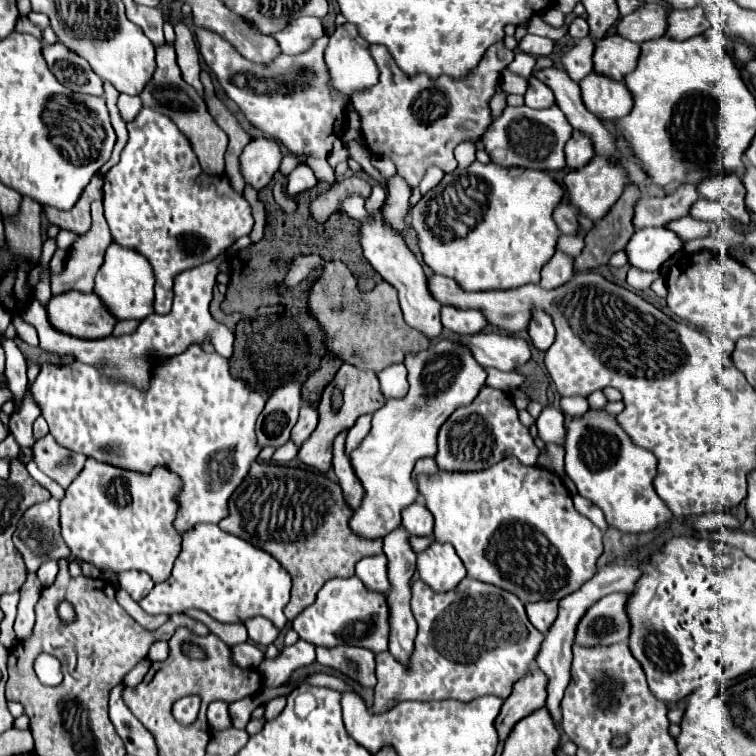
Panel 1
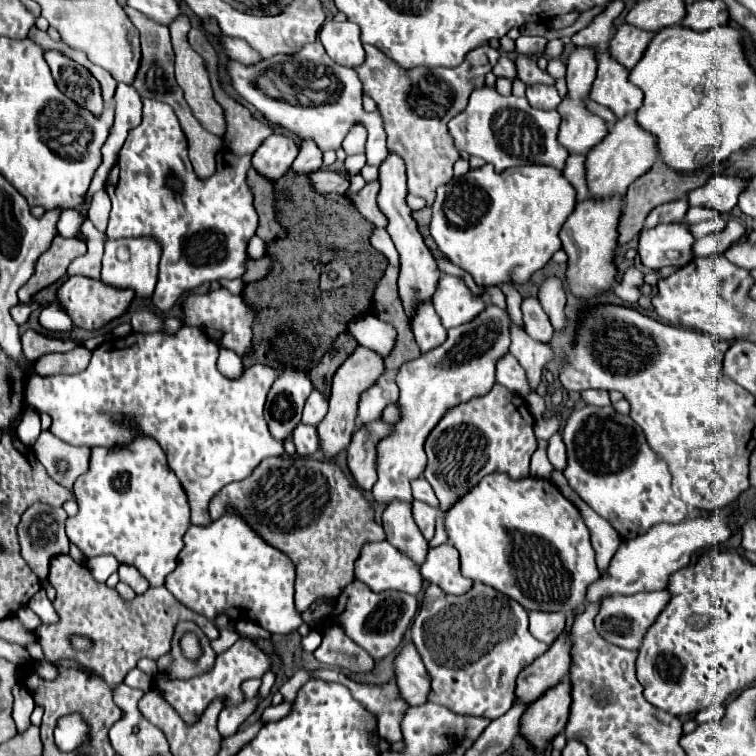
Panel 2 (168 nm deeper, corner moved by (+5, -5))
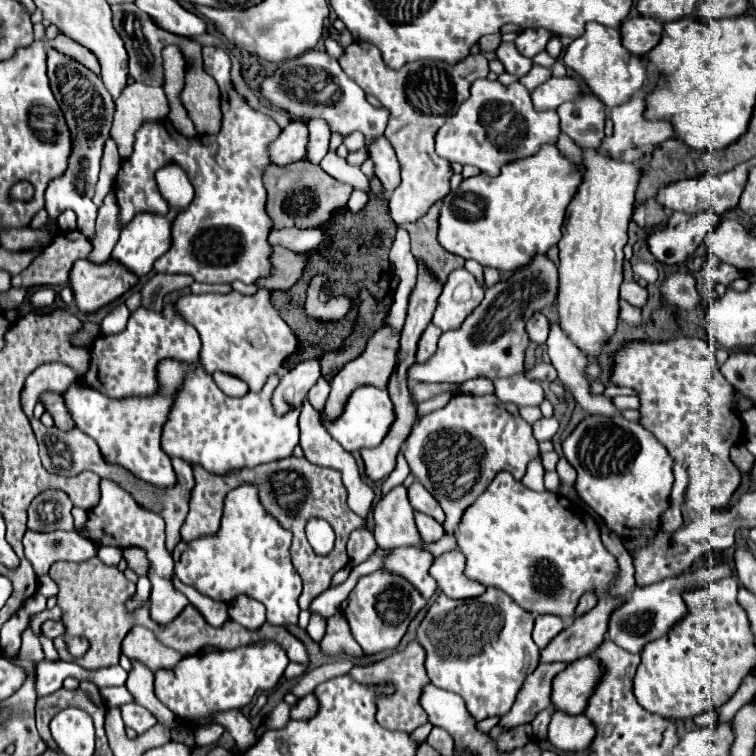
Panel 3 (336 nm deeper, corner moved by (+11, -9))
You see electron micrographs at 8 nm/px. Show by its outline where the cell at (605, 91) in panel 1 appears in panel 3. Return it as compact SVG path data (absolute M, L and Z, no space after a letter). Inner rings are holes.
M587 24L585 34L569 44L565 64L583 76L593 94L609 108L627 102L647 80L647 60L641 56L631 58L631 52L621 42L621 32L601 24Z

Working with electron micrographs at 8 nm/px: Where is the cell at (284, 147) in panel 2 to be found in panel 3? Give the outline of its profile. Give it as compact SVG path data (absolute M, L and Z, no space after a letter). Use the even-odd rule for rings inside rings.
M293 120L293 122L281 132L281 136L271 144L271 148L269 148L271 160L273 160L275 164L279 164L279 166L297 162L297 160L305 158L307 142L309 142L307 122L305 122L305 120Z

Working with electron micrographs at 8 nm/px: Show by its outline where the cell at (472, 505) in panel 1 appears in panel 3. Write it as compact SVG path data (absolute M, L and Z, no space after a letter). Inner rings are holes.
M499 472L489 488L471 504L455 532L459 550L467 558L465 574L471 580L477 580L485 586L501 588L509 594L523 610L533 616L555 614L555 616L573 616L575 606L583 592L593 592L603 596L613 580L617 580L619 564L611 552L603 546L599 526L581 506L573 500L567 500L555 492L533 492L521 482L517 482L509 472Z

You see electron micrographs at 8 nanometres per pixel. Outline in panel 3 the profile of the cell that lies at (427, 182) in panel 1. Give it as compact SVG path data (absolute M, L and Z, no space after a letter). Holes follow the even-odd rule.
M335 150L327 152L327 156L321 160L321 168L327 174L333 174L333 178L337 178L341 182L353 182L353 188L369 192L369 180L367 180L367 176L357 166L351 166L345 158L337 156Z

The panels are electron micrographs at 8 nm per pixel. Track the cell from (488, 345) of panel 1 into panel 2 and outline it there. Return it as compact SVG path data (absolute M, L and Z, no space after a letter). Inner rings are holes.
M507 354L499 358L499 364L495 366L495 374L497 374L497 382L503 384L505 388L509 388L511 392L517 392L521 396L529 394L529 386L525 380L525 370L519 366L517 358Z

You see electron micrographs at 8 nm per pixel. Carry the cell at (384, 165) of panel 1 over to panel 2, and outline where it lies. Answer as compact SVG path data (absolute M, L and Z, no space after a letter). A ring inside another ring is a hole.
M321 42L307 44L297 56L289 56L289 58L275 56L275 58L269 58L269 60L261 60L261 62L253 64L253 66L243 66L237 60L229 60L227 74L231 78L233 88L239 92L239 96L243 100L247 100L271 126L279 126L279 128L287 130L291 136L297 136L299 140L315 140L315 144L319 144L319 150L337 150L341 146L343 138L347 136L349 128L355 126L355 124L363 124L367 128L367 132L369 132L369 138L367 138L367 164L369 166L381 166L383 160L389 156L389 150L385 146L385 132L383 132L381 116L377 112L363 112L363 106L361 106L361 80L359 80L357 72L351 70L351 68L343 68L343 66L335 64L325 54L325 48L323 48ZM285 60L295 60L295 62L307 60L307 62L313 62L313 64L331 66L329 72L341 84L339 96L333 102L323 102L323 104L317 104L317 106L315 104L311 104L311 106L299 106L299 104L287 102L287 100L271 98L269 94L265 94L263 90L259 90L257 88L257 82L253 78L259 78L259 74L265 72L269 66L275 66L275 64L285 62Z

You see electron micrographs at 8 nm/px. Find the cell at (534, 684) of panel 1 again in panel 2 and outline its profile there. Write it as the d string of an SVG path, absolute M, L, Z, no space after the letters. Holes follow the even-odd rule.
M559 636L559 640L555 640L543 656L527 666L517 676L515 700L527 700L527 704L531 704L539 696L543 696L543 692L553 688L553 684L563 682L569 676L569 648L569 638Z

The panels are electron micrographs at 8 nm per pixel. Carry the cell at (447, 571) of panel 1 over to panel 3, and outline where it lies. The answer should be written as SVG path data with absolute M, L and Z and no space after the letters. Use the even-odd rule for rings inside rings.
M457 548L453 552L445 552L443 556L435 558L431 566L431 576L437 580L439 590L447 594L449 598L477 598L485 592L485 586L481 582L469 580L465 576L465 556Z

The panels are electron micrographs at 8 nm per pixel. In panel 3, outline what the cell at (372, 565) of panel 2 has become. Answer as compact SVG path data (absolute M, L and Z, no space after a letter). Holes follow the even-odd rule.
M407 546L407 548L395 548L387 556L383 568L409 580L423 594L423 598L429 600L437 590L437 582L429 574L433 560L435 558L431 552L415 548L415 546Z

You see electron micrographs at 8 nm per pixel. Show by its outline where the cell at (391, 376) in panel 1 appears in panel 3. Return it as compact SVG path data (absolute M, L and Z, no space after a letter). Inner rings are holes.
M363 384L361 388L355 388L349 400L345 402L345 412L337 420L327 420L325 412L321 412L321 422L327 428L327 432L347 450L347 452L357 452L363 448L375 448L381 444L381 440L387 436L391 424L393 424L395 412L393 412L393 402L387 394L387 390Z

